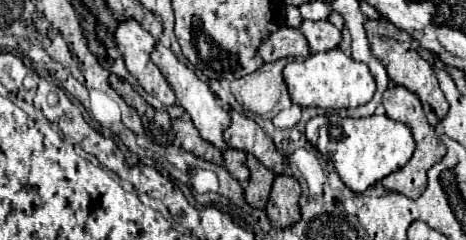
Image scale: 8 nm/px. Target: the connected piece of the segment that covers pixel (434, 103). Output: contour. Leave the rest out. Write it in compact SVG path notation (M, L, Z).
M367 21L367 37L369 37L369 45L371 45L373 55L385 65L385 69L389 73L389 79L395 85L403 85L409 91L413 91L415 95L419 95L419 99L423 103L423 109L427 113L429 125L435 127L441 119L445 119L447 113L449 113L449 103L447 103L447 99L445 99L445 95L439 87L439 81L435 77L433 67L425 59L421 59L421 55L413 49L413 45L411 45L413 37L407 31L397 29L389 21Z

